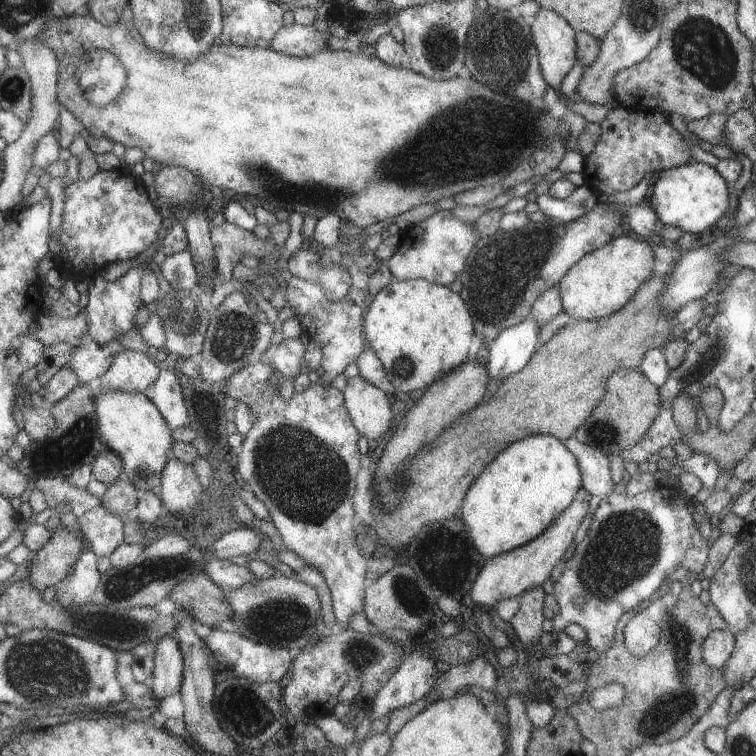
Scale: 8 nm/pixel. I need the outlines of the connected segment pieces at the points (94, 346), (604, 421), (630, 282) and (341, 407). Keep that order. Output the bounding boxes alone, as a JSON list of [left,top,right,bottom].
[[69,339,128,384],[573,369,661,457],[557,236,654,321],[226,362,369,630]]

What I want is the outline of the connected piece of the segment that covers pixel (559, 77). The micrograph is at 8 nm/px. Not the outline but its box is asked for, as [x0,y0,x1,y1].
[531,8,577,90]

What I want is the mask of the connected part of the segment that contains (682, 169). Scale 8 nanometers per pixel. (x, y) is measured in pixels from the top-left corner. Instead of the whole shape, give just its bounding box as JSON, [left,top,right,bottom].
[650,158,742,236]

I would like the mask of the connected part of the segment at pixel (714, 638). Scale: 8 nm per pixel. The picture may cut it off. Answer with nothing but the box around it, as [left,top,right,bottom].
[701,628,734,669]

